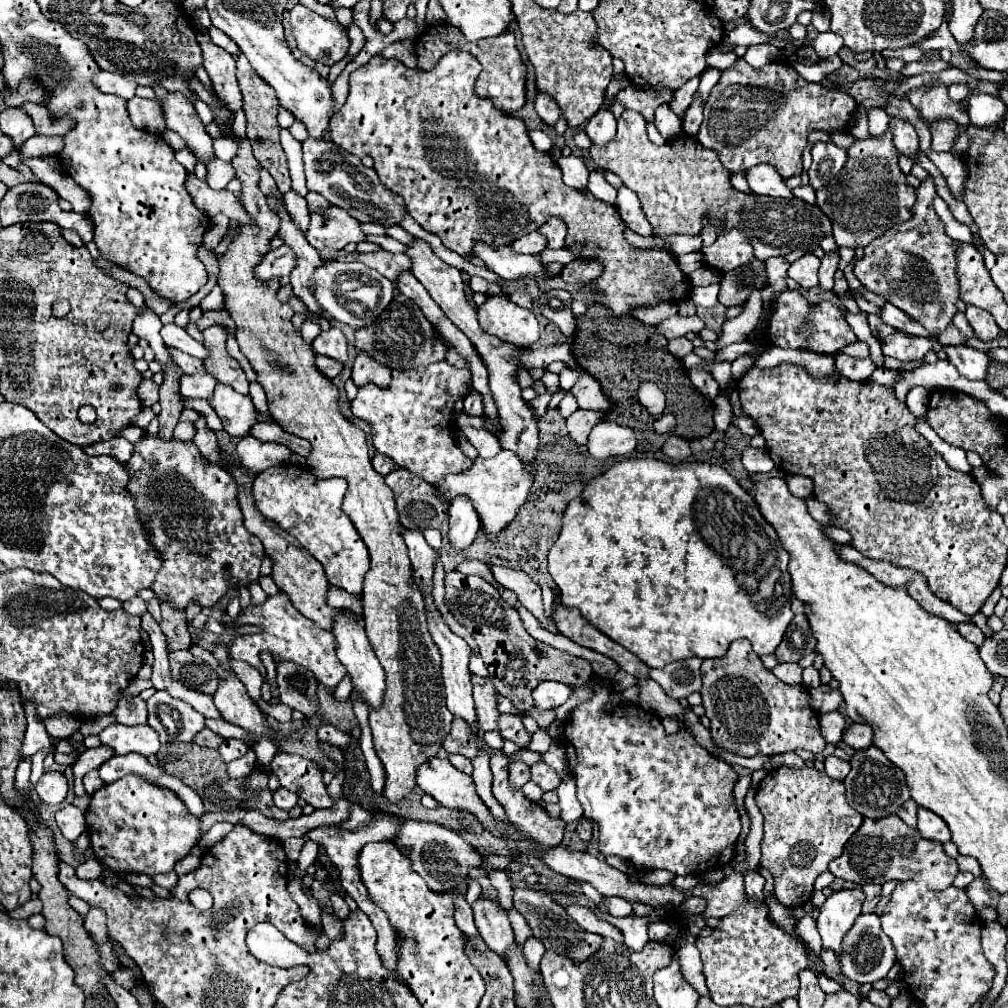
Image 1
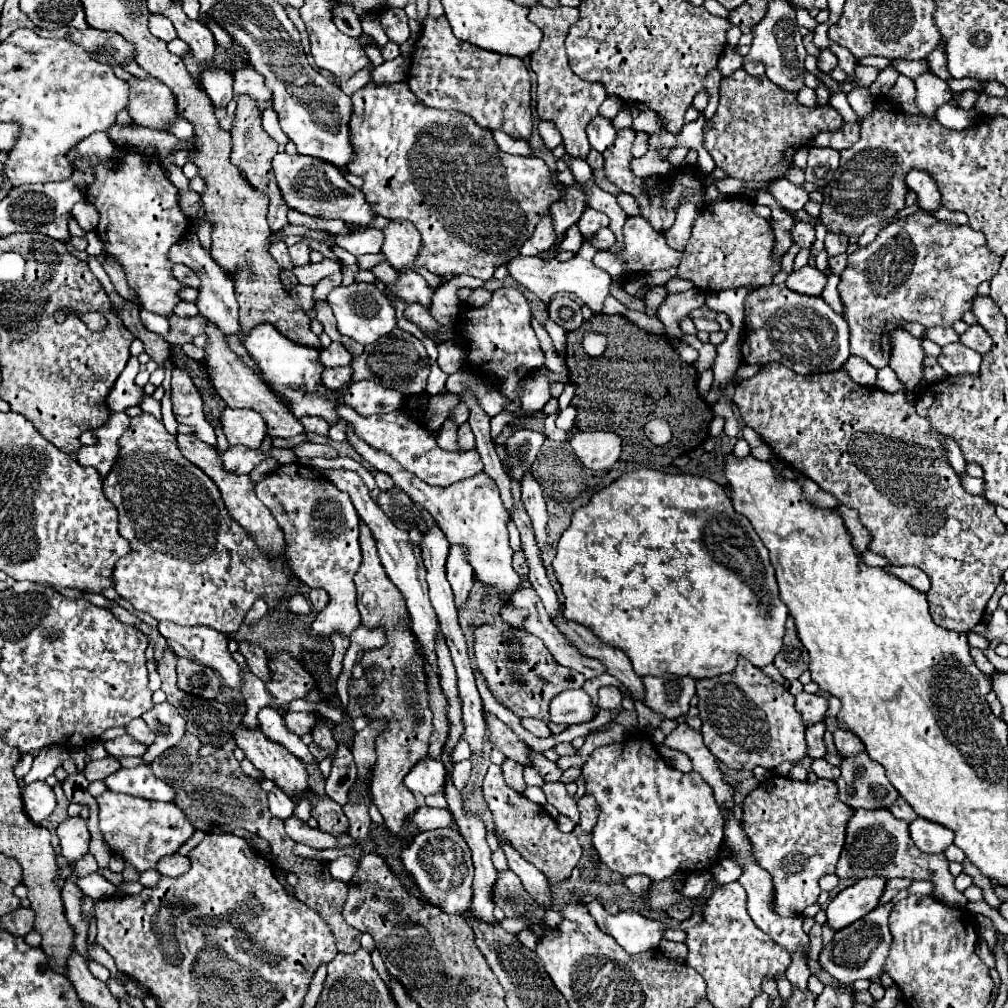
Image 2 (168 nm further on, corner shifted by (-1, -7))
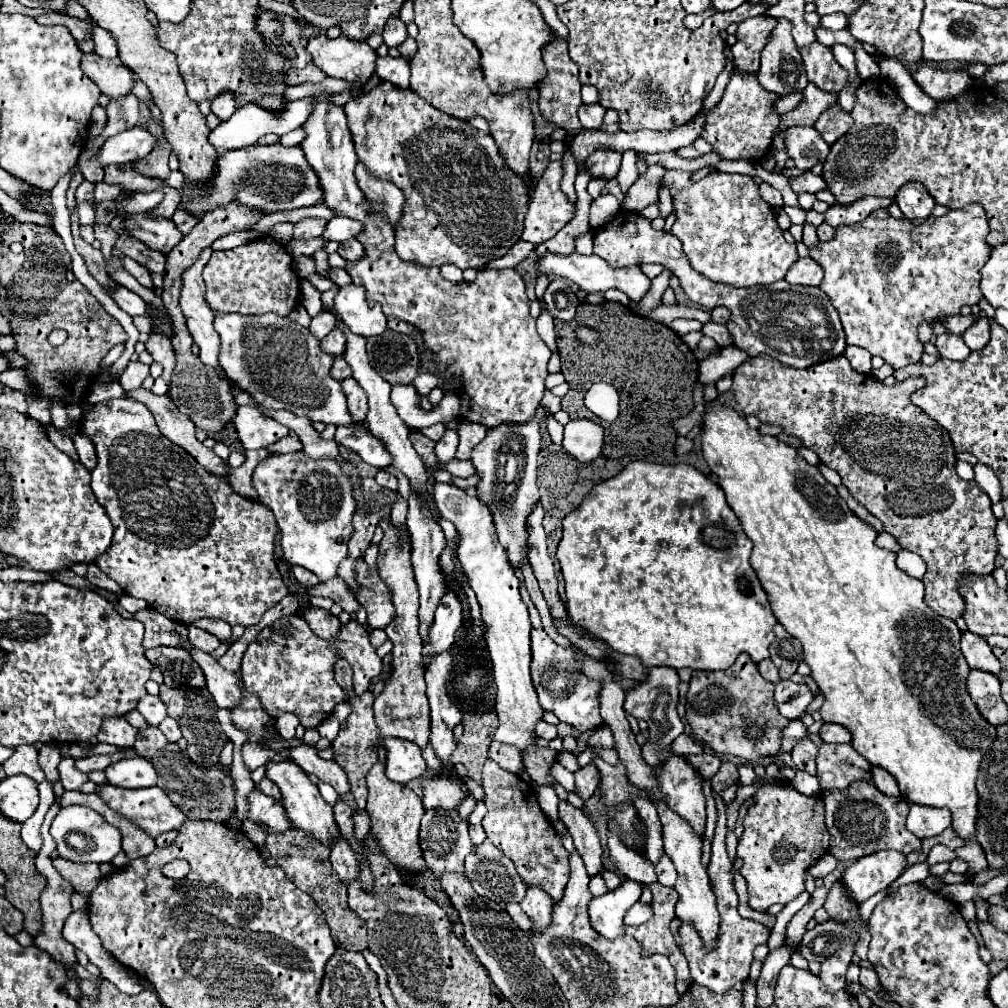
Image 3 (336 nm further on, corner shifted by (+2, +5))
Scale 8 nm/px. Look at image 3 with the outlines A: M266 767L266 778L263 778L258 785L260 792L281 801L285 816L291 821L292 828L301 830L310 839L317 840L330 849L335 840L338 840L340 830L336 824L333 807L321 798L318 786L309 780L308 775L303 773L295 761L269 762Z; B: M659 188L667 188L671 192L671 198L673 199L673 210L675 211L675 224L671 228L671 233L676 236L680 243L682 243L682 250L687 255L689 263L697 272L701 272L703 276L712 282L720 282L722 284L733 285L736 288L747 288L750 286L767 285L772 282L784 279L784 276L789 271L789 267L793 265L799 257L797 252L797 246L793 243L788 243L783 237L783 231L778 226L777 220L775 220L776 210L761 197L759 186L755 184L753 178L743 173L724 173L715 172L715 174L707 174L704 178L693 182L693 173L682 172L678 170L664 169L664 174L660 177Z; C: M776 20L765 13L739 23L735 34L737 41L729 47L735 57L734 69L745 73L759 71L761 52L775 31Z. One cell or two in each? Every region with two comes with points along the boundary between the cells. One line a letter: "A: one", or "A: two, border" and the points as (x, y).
A: two, border (266, 777), (277, 786), (281, 800)
B: one
C: one

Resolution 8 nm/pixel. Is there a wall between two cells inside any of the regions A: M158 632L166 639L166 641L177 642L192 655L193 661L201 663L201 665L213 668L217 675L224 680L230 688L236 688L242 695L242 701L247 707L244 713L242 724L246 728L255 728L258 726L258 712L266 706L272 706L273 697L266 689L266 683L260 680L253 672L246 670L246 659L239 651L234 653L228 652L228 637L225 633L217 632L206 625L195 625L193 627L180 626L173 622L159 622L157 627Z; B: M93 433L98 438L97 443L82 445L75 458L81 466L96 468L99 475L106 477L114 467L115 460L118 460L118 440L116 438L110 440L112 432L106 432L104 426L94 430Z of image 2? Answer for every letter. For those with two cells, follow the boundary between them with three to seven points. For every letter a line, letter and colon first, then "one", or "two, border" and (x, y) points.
A: two, border (231, 654), (242, 672), (241, 684), (238, 689)
B: one

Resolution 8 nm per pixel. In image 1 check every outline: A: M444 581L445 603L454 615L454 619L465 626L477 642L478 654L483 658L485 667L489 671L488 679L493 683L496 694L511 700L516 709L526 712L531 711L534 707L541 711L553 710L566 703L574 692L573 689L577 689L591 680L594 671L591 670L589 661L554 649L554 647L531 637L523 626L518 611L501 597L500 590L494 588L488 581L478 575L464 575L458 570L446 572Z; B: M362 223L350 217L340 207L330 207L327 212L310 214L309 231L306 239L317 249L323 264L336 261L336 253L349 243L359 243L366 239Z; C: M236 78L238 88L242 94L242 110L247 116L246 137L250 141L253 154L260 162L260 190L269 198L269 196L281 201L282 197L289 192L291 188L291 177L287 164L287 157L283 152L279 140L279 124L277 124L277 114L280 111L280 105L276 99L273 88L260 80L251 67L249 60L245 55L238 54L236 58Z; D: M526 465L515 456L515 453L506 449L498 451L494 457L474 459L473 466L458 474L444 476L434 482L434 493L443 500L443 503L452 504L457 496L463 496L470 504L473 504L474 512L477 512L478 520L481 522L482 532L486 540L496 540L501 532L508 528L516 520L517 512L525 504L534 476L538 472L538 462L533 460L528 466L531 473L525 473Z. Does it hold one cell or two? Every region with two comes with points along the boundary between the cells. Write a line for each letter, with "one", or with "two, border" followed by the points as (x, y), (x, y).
A: two, border (573, 688), (560, 681), (542, 681), (531, 694), (535, 706)
B: one
C: two, border (260, 166), (269, 173), (276, 189), (283, 196)
D: one

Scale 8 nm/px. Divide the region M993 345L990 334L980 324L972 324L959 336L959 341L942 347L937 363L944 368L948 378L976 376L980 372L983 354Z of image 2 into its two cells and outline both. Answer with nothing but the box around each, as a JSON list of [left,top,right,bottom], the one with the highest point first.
[[959,323,993,355],[937,341,982,378]]

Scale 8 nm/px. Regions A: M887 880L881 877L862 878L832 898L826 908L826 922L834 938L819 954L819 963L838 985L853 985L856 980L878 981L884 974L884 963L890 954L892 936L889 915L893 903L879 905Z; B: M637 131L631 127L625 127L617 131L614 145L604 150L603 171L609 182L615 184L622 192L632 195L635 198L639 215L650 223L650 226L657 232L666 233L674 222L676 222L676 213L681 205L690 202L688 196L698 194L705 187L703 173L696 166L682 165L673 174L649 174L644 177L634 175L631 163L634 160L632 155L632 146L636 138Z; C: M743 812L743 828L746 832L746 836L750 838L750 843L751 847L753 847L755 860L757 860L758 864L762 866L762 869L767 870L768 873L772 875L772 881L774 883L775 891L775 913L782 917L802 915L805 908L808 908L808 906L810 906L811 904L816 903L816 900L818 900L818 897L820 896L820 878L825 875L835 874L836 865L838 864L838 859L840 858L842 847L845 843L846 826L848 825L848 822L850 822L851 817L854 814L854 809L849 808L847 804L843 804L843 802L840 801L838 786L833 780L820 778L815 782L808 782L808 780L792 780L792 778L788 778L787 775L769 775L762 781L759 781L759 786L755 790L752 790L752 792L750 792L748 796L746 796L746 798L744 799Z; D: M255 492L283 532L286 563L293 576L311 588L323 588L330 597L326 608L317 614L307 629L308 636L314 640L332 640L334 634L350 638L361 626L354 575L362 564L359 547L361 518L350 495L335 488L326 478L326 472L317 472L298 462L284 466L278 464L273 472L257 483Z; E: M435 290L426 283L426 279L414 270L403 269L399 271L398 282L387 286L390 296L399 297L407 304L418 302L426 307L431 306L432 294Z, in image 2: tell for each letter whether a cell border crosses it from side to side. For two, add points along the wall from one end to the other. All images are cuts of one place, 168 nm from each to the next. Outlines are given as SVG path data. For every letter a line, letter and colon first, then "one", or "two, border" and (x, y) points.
A: two, border (879, 905), (876, 905), (859, 919), (834, 933)
B: one
C: one
D: one
E: one

